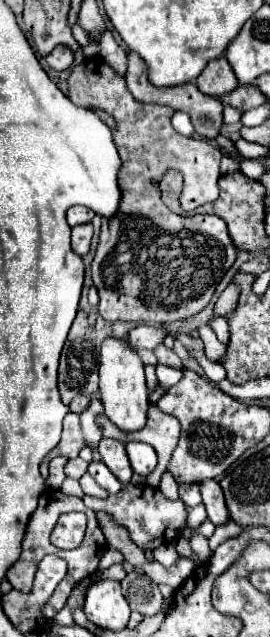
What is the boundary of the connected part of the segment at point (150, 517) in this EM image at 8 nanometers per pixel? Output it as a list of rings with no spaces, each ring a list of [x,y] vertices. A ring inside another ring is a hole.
[[[129,484],[121,492],[111,494],[105,500],[85,495],[83,501],[91,510],[105,510],[111,516],[115,516],[115,520],[119,524],[127,526],[131,540],[143,550],[147,550],[147,548],[153,550],[155,546],[165,544],[165,542],[171,544],[187,524],[187,508],[185,508],[185,504],[181,504],[181,500],[165,498],[157,488],[148,485],[135,486],[135,484]]]

